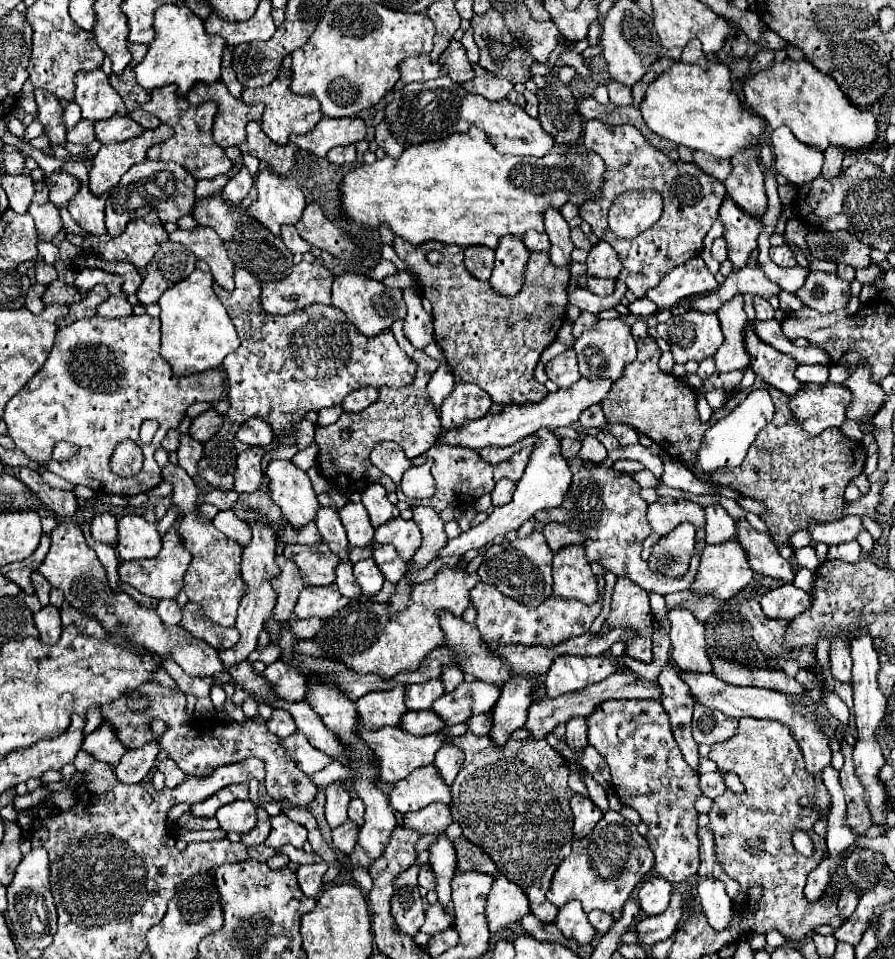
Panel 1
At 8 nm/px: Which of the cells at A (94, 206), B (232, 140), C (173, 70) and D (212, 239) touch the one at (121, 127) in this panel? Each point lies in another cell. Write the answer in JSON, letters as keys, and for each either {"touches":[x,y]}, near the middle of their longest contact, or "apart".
{"A":"apart","B":"apart","C":"apart","D":"apart"}

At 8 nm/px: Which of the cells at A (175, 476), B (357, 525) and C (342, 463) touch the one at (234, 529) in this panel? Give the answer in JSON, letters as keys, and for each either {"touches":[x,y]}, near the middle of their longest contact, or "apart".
{"A":{"touches":[225,535]},"B":"apart","C":"apart"}

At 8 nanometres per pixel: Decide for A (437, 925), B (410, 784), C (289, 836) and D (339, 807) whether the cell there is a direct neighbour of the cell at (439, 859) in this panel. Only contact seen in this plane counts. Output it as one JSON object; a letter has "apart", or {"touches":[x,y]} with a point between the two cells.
{"A":{"touches":[444,906]},"B":"apart","C":"apart","D":"apart"}

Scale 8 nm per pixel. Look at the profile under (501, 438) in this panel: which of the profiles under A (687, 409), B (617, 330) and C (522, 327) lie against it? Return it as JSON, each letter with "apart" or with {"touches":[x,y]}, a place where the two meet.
{"A":{"touches":[607,393]},"B":{"touches":[598,378]},"C":{"touches":[528,401]}}

